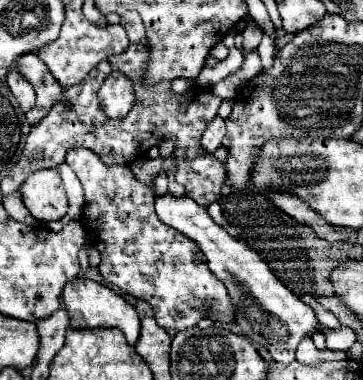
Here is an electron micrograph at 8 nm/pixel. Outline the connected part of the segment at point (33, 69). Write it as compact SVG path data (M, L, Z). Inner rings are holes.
M23 54L17 60L17 68L33 84L35 94L37 94L35 106L27 112L27 120L33 126L51 110L51 106L55 106L59 102L65 102L63 86L59 86L59 82L55 82L53 74L37 58L37 54Z

